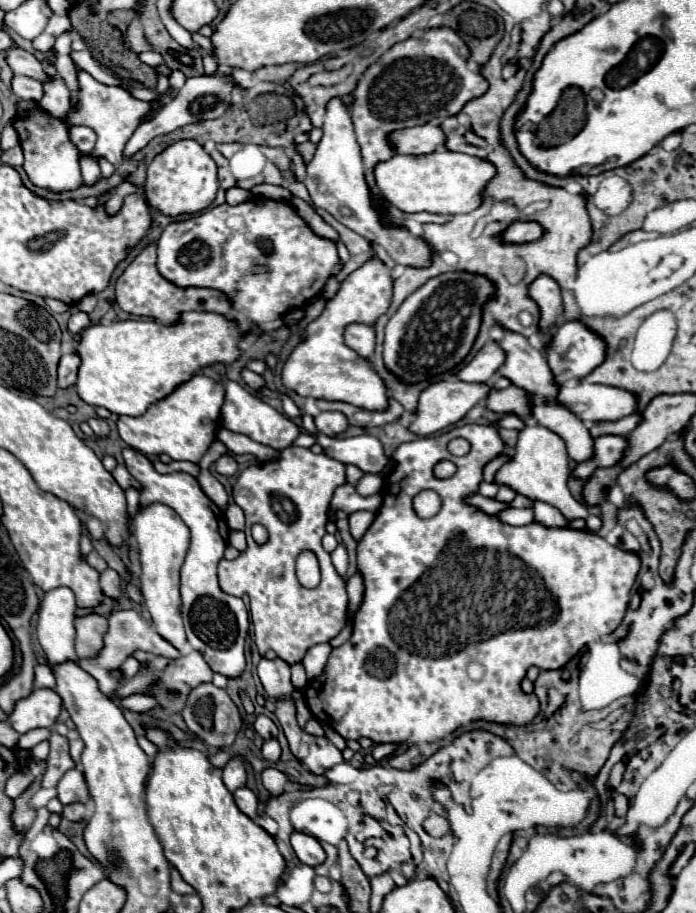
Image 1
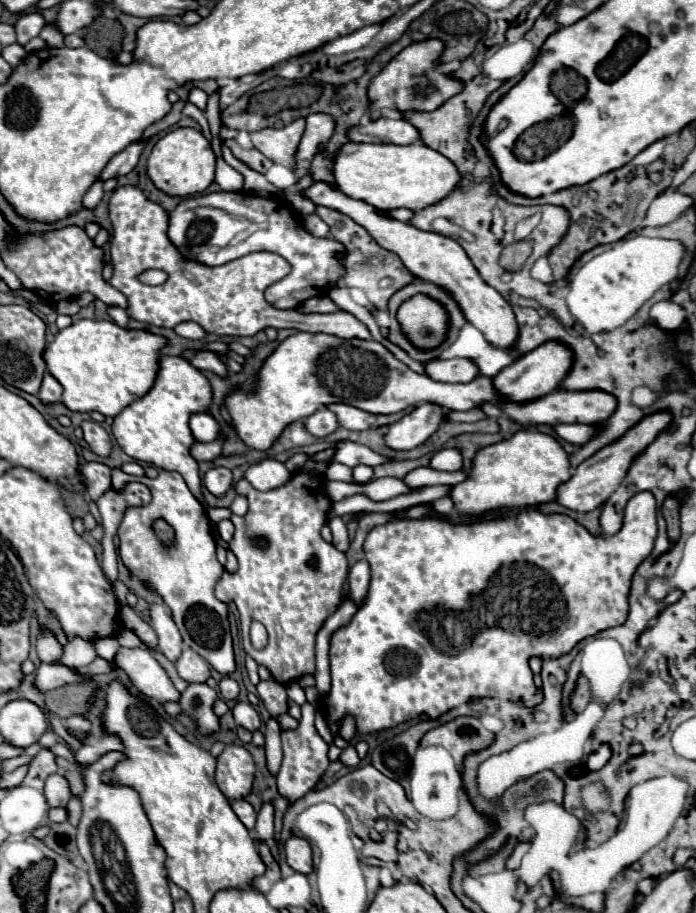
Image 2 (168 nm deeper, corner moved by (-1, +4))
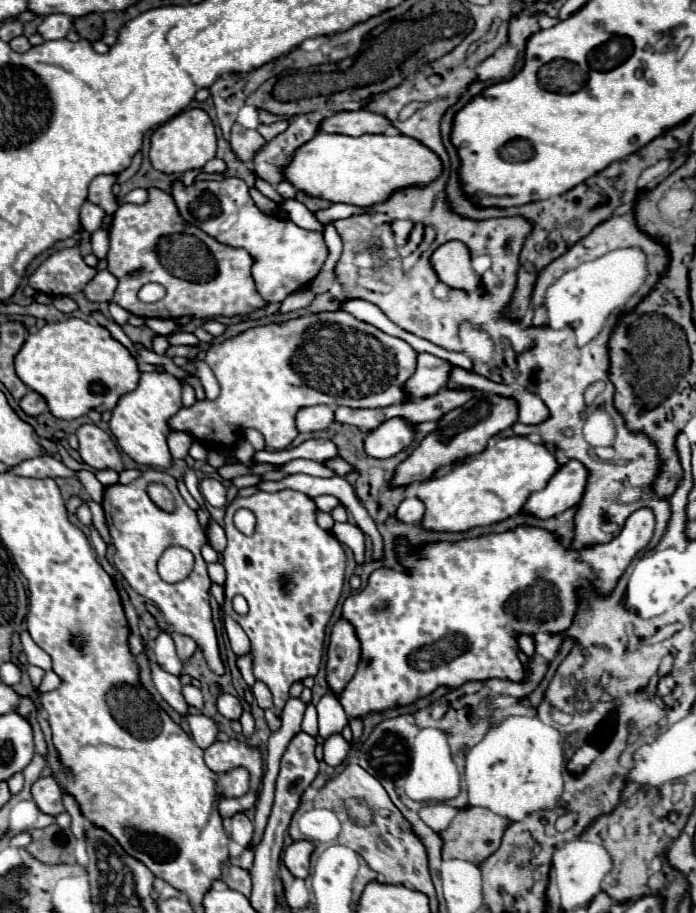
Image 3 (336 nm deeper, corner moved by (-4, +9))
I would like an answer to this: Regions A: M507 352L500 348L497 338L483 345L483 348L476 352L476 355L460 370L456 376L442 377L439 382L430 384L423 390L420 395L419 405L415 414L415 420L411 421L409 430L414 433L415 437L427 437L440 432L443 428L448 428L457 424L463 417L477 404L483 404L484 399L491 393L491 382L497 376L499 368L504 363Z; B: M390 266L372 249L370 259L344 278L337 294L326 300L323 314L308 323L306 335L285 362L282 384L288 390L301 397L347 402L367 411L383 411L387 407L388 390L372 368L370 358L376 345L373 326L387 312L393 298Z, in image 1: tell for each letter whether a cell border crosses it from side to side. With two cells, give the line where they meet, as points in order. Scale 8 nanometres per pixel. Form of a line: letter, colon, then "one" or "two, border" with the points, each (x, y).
A: two, border (454, 376), (464, 382), (490, 383)
B: two, border (372, 327), (369, 324), (354, 322), (349, 323), (343, 329), (344, 342), (369, 361)

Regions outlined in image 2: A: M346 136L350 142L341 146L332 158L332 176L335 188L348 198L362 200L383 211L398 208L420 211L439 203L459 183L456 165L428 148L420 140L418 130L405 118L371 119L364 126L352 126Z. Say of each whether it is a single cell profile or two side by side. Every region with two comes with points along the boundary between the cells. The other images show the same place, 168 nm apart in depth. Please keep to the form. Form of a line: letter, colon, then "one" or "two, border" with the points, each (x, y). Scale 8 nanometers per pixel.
A: two, border (419, 140), (407, 144), (350, 141)

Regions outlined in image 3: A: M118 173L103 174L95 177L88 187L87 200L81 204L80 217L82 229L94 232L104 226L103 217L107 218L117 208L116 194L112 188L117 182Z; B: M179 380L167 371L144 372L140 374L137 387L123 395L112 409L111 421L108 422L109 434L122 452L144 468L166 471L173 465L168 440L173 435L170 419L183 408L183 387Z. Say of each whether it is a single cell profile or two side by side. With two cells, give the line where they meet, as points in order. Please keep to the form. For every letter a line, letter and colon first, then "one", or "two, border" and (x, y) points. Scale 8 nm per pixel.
A: two, border (87, 200), (98, 204), (108, 215)
B: one

